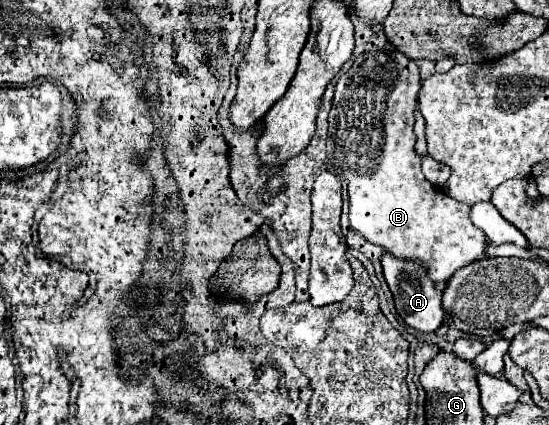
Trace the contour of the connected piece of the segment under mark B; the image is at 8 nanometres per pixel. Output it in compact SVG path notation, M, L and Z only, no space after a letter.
M377 49L361 53L349 71L345 71L333 95L333 107L329 111L329 137L327 159L349 183L349 221L367 241L391 251L399 257L413 257L427 265L427 271L435 283L447 281L457 269L485 257L485 235L469 219L469 205L459 203L439 187L431 185L421 173L421 157L415 153L415 105L421 89L417 61L391 49Z

